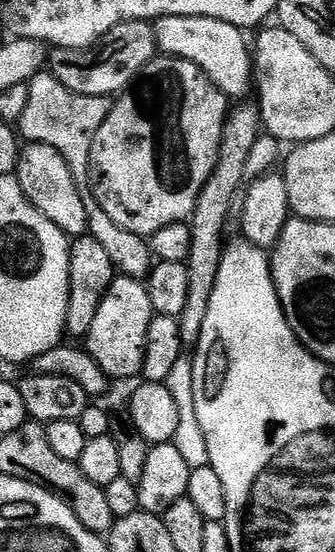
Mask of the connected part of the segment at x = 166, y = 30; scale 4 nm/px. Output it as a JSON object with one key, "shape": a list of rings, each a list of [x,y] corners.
{"shape":[[[164,16],[155,21],[154,27],[156,46],[163,55],[181,56],[183,60],[194,62],[229,98],[242,98],[248,94],[254,78],[254,56],[241,29],[209,16]]]}

